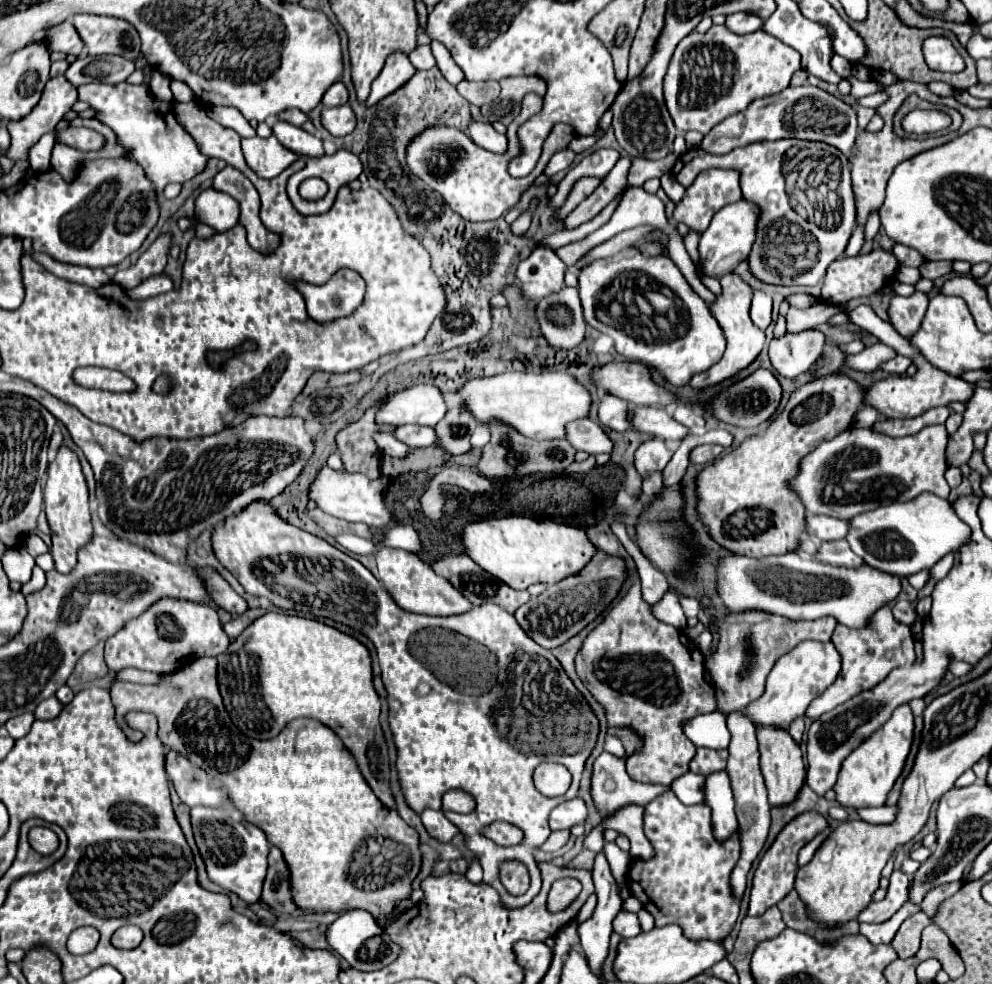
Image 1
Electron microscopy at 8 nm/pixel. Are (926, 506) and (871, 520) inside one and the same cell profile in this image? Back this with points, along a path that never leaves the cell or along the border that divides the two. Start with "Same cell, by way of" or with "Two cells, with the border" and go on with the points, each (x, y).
Same cell, by way of (899, 517)

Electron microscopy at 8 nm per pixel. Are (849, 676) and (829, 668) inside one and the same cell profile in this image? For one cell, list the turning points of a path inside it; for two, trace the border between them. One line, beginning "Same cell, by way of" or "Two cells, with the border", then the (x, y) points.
Two cells, with the border (805, 716), (808, 705), (832, 685), (840, 674), (841, 655), (831, 642)

